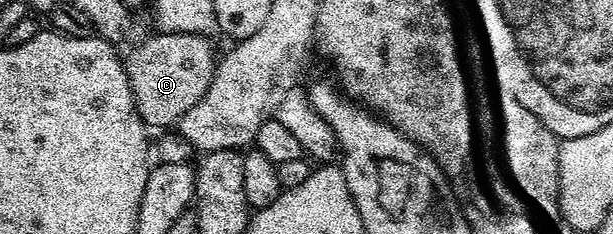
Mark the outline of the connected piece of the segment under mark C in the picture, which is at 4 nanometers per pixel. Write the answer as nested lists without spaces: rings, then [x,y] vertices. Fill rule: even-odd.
[[[159,32],[148,38],[144,44],[139,44],[128,56],[125,56],[125,69],[127,82],[131,91],[131,101],[135,103],[135,110],[139,113],[139,119],[148,129],[170,129],[178,125],[180,118],[184,116],[205,94],[209,88],[209,82],[215,73],[217,52],[211,49],[211,40],[205,36],[194,36],[180,32]]]

